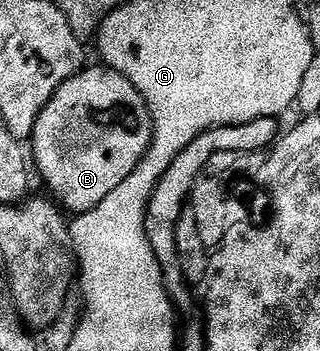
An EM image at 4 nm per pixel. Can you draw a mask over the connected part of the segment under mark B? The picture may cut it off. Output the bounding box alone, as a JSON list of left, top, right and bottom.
[32,65,154,216]

